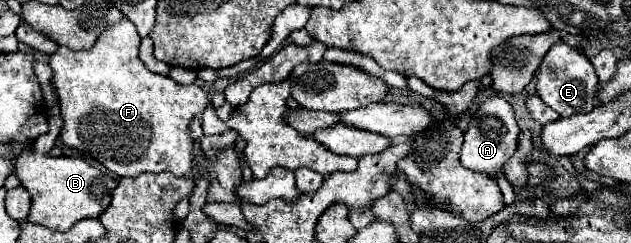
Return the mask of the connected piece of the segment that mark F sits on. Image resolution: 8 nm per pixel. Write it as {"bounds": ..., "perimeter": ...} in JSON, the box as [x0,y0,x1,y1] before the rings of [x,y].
{"bounds":[51,19,207,177],"perimeter":[[[121,19],[105,29],[93,47],[83,51],[59,47],[51,55],[51,83],[63,117],[59,137],[63,145],[89,153],[117,177],[163,171],[189,177],[193,165],[189,125],[205,111],[207,93],[199,85],[177,85],[171,77],[151,73],[137,55],[139,41],[131,21]]]}

